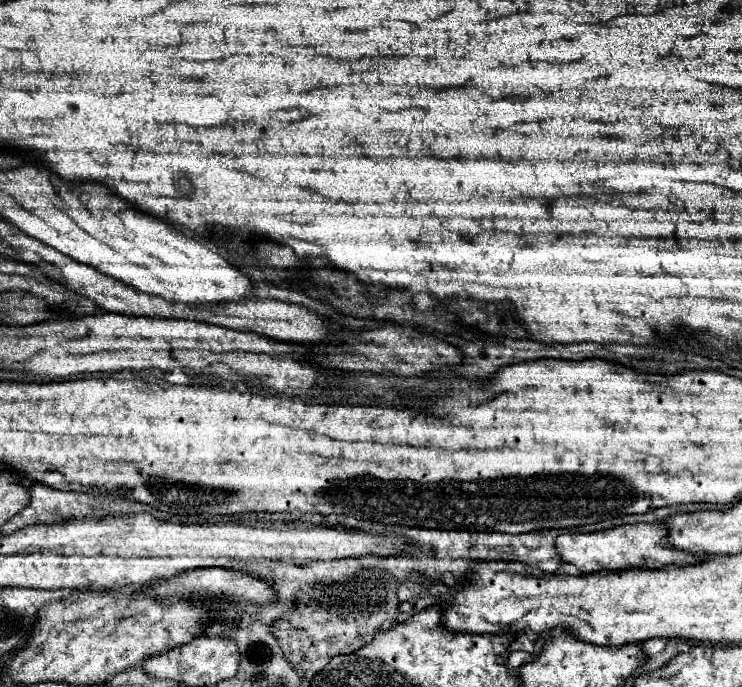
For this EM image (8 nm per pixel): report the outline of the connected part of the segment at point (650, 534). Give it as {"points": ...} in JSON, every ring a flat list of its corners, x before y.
{"points":[[624,524,610,530,590,534,560,534,556,538,556,552,562,562,580,568,582,572,598,570,626,570,626,568,660,568,668,564,692,564,698,556,674,550,666,544,666,528,658,524]]}

